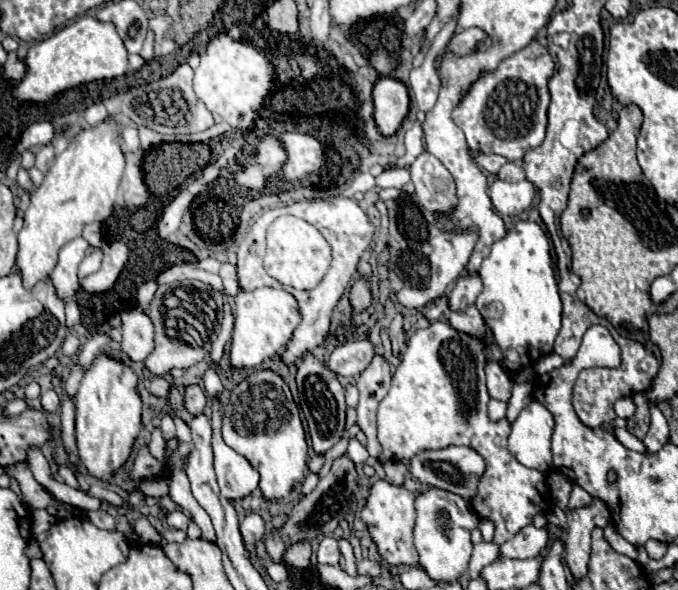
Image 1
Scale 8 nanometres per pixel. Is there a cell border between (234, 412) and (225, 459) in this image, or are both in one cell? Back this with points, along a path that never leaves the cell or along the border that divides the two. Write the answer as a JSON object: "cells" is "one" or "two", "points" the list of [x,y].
{"cells":"two","points":[[223,404],[222,438],[230,448],[251,460],[252,464],[258,469],[260,473],[259,488]]}

